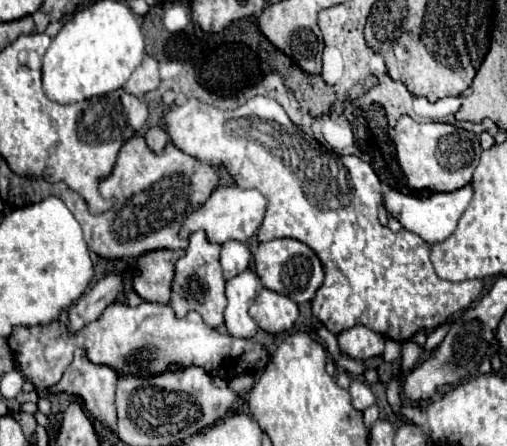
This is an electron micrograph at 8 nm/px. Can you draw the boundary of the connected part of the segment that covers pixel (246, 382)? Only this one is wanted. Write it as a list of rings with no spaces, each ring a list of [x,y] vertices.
[[[239,375],[239,377],[229,381],[229,387],[233,391],[237,391],[239,395],[245,395],[253,387],[253,375]]]

